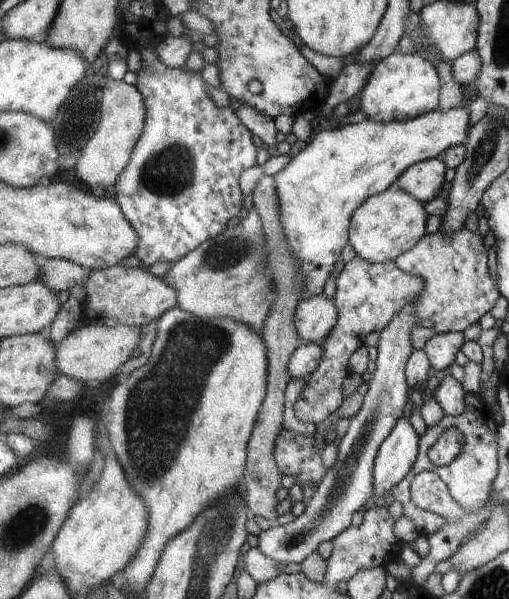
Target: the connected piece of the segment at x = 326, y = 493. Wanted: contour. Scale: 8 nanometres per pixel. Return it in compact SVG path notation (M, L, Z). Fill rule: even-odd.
M409 303L398 315L390 320L390 323L380 332L378 346L378 357L375 360L376 370L372 374L372 379L367 382L367 390L356 415L349 420L348 430L346 434L338 441L338 452L334 467L326 472L318 483L318 487L314 495L308 500L304 512L296 518L286 518L281 522L271 525L270 529L262 532L259 538L258 547L278 566L286 566L287 564L301 564L311 553L317 551L317 547L321 543L331 542L338 534L351 527L351 516L354 512L360 511L366 507L372 500L374 495L372 470L378 448L382 440L390 433L390 430L396 425L396 422L402 417L402 410L406 403L407 394L410 388L405 382L405 365L408 356L416 345L409 340L411 327L415 323L412 303Z

